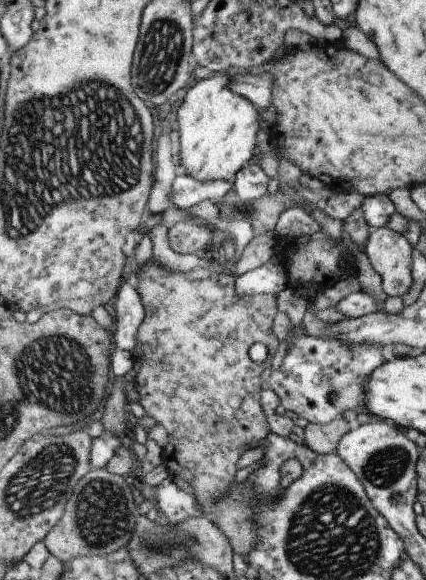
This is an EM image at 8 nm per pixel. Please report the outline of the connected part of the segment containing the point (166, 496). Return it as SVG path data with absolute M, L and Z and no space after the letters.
M169 477L157 485L157 493L158 507L171 525L179 525L191 517L206 517L205 511L199 507L199 497L179 489L175 482L169 481Z

